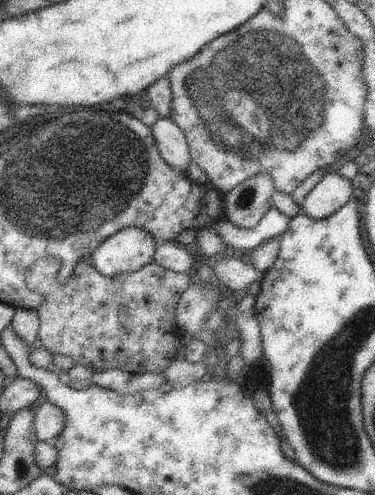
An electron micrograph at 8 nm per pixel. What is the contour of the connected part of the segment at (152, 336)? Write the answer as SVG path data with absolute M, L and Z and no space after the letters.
M46 256L31 266L27 275L28 286L34 293L43 296L41 306L36 310L39 315L37 338L42 347L54 354L68 355L75 364L86 365L94 373L120 369L139 377L146 377L148 373L163 373L174 359L182 356L178 341L182 339L183 332L175 320L175 305L195 275L181 274L152 261L134 273L107 276L100 273L86 257L78 260L70 277L59 284L61 265L60 258Z

